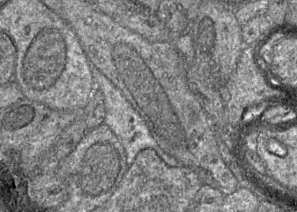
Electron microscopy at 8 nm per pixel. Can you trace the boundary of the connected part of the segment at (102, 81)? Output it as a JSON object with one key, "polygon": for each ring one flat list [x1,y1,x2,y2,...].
{"polygon":[[90,62,90,69,95,81,96,89,100,89,104,95,105,103,105,118,104,124,106,124,118,137,122,143,126,153,126,163,129,166,134,162,137,154,146,149,153,149,157,155,170,167,183,166,181,163,170,154,166,153,159,147,157,142,152,137,147,125,145,124,142,117,133,108,131,103,126,99,122,91,103,73,101,73,93,64]]}

